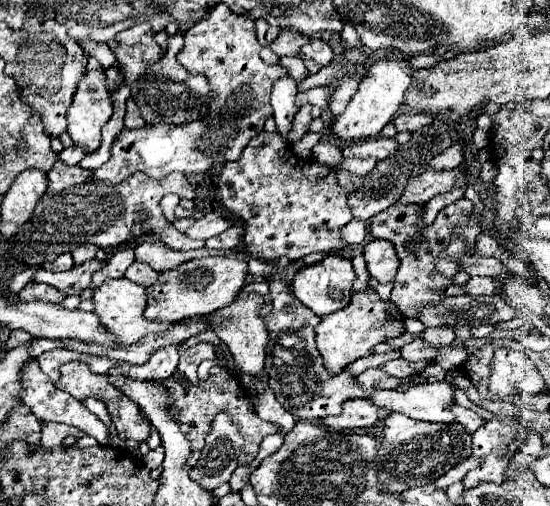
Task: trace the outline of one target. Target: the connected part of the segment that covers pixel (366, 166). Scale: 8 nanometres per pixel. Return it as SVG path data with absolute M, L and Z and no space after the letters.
M341 159L339 169L349 169L355 175L357 185L361 185L361 177L371 171L371 167L377 163L377 159Z

